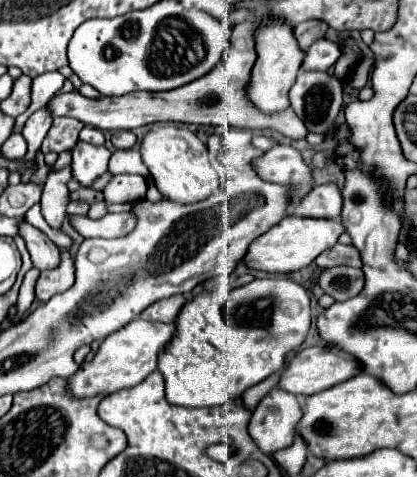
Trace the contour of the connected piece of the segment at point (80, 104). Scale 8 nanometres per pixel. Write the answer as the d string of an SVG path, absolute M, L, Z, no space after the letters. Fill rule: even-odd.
M251 20L237 24L231 30L229 36L229 48L223 54L221 62L203 78L197 78L195 82L189 82L187 86L179 86L175 90L165 92L131 92L123 96L103 96L97 100L81 96L77 90L71 94L55 94L47 102L47 110L53 118L69 116L77 118L83 124L95 126L99 130L133 130L145 124L153 122L185 122L185 124L205 124L205 126L231 126L231 128L271 128L281 134L285 134L291 140L301 140L307 134L305 124L299 120L299 116L287 108L281 112L265 114L255 104L251 104L251 98L247 94L251 68L255 62L255 46L253 46L253 34L251 30L255 24Z

